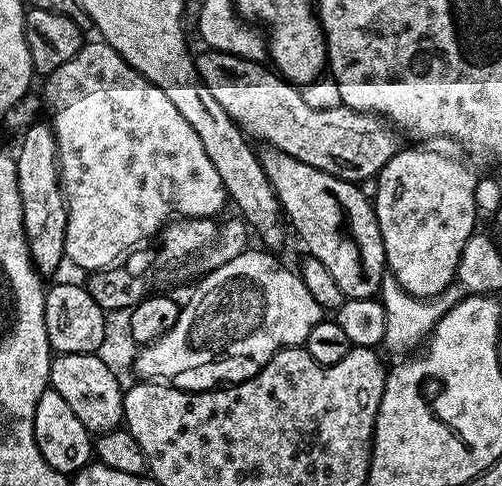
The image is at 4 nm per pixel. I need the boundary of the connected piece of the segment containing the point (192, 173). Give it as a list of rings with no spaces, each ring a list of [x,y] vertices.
[[[105,42],[98,43],[84,43],[82,50],[74,58],[65,62],[65,66],[57,66],[57,70],[53,70],[53,74],[49,74],[42,81],[43,100],[47,103],[47,112],[51,115],[49,123],[55,132],[57,142],[59,185],[63,187],[63,201],[67,204],[67,233],[63,255],[68,261],[72,260],[77,267],[84,268],[84,273],[87,274],[112,267],[116,262],[122,261],[132,249],[147,242],[151,235],[154,237],[172,217],[209,216],[215,218],[222,210],[223,203],[226,205],[229,200],[225,186],[221,182],[221,174],[217,174],[213,162],[209,162],[209,154],[205,154],[205,146],[201,146],[201,138],[197,138],[193,126],[185,122],[185,118],[177,111],[177,106],[173,106],[173,102],[165,98],[164,92],[157,90],[157,86],[153,86],[153,82],[149,82],[141,73],[133,70],[133,66],[124,62],[121,54],[117,54],[117,50],[113,50]]]

